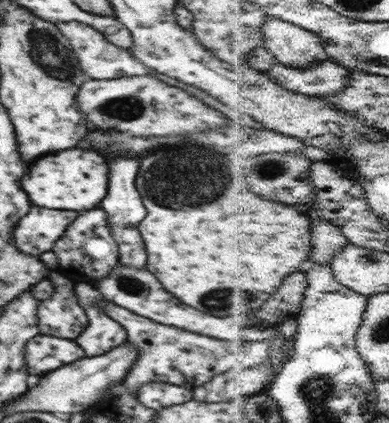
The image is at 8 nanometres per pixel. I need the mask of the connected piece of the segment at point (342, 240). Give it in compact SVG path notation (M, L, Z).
M312 217L314 221L314 239L316 239L316 253L312 253L311 261L318 264L332 265L334 258L348 246L351 241L342 227L332 221L326 221L322 217Z

